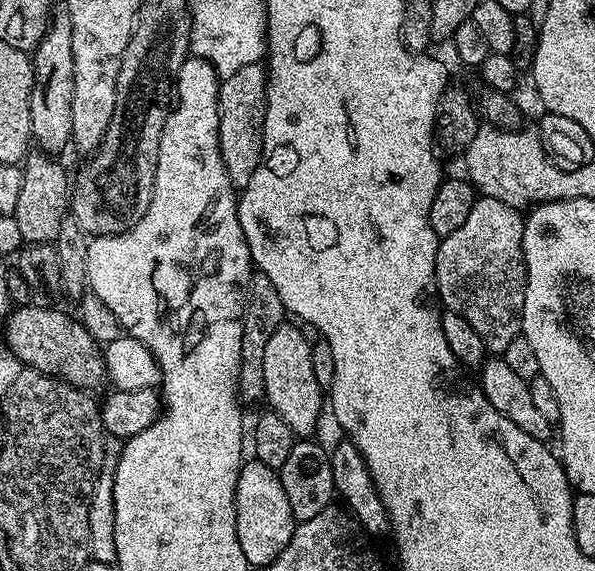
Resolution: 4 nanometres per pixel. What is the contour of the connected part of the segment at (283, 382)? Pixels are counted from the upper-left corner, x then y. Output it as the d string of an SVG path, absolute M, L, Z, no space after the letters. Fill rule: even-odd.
M290 322L279 325L277 330L273 330L269 342L265 342L265 390L263 395L270 411L276 412L292 428L296 437L307 438L312 435L311 431L319 424L319 415L325 412L325 390L317 382L316 375L313 374L313 363L310 358L312 341L307 340L307 336L299 328L294 328Z

